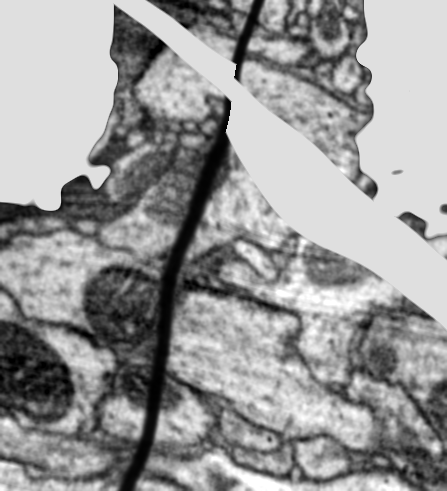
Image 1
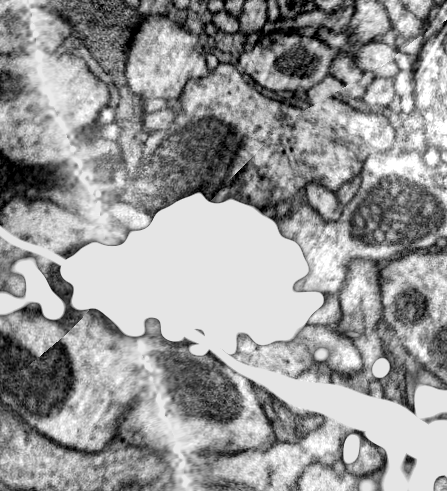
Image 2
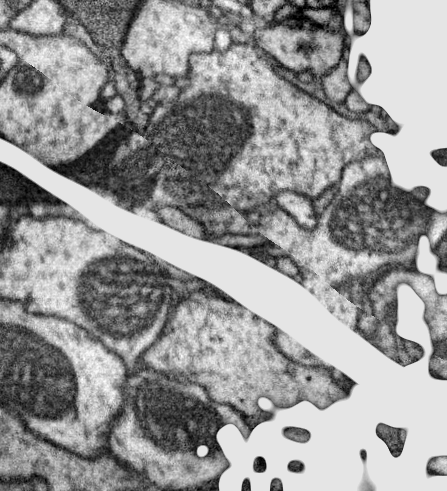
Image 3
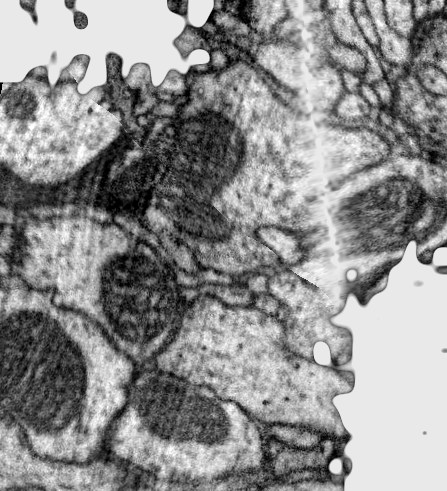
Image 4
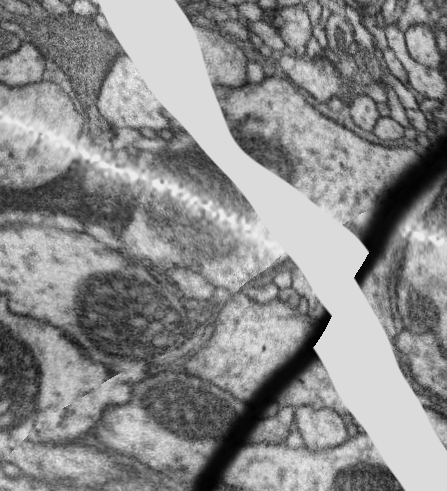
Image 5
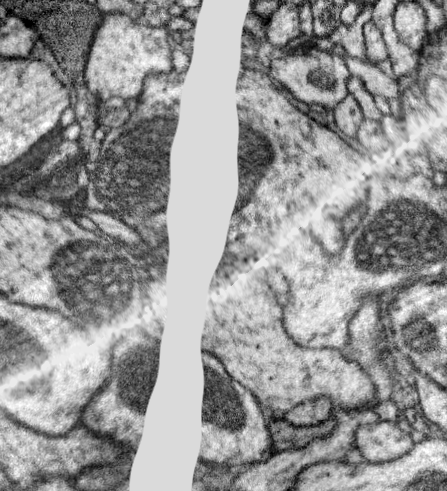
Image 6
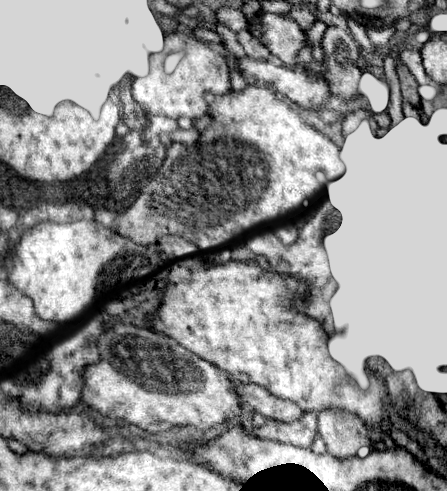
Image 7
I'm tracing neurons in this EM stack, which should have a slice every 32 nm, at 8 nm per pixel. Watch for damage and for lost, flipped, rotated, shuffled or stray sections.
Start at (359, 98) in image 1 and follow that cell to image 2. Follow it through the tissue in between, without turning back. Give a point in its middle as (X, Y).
(381, 93)

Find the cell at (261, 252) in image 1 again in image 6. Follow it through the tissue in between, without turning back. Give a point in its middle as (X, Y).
(329, 231)

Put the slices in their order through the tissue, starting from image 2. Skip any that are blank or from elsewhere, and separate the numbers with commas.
2, 6, 3, 4, 5, 7, 1

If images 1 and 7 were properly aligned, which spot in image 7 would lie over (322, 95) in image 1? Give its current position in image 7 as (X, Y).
(331, 144)

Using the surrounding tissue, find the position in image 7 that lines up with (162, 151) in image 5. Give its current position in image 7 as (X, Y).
(190, 141)

